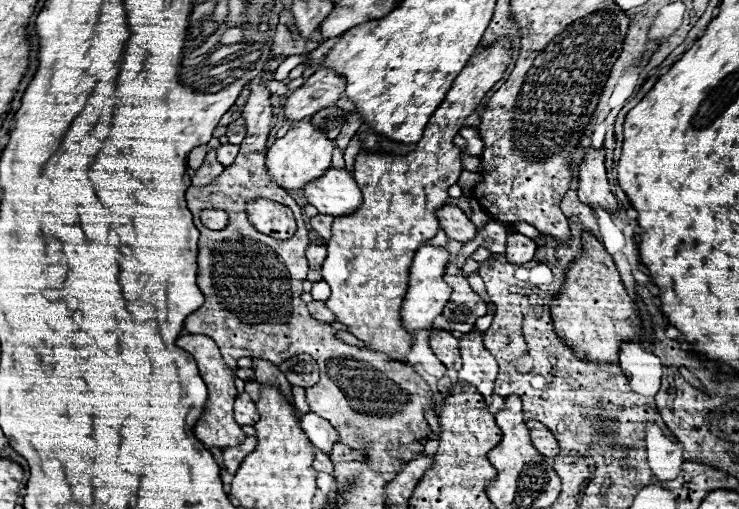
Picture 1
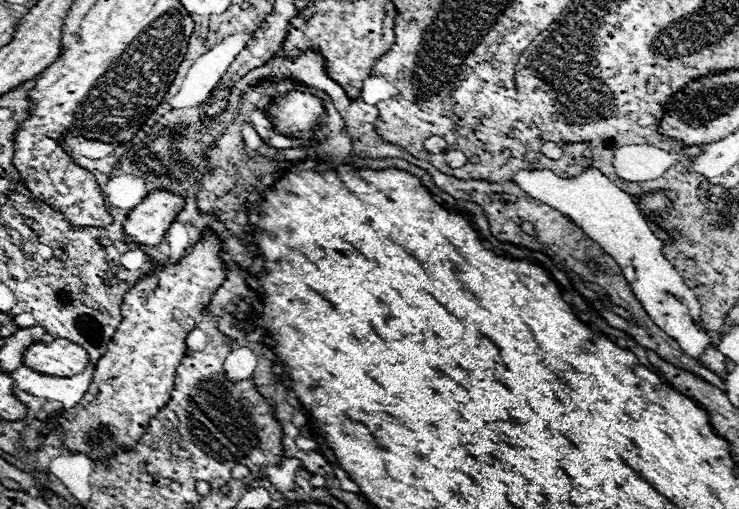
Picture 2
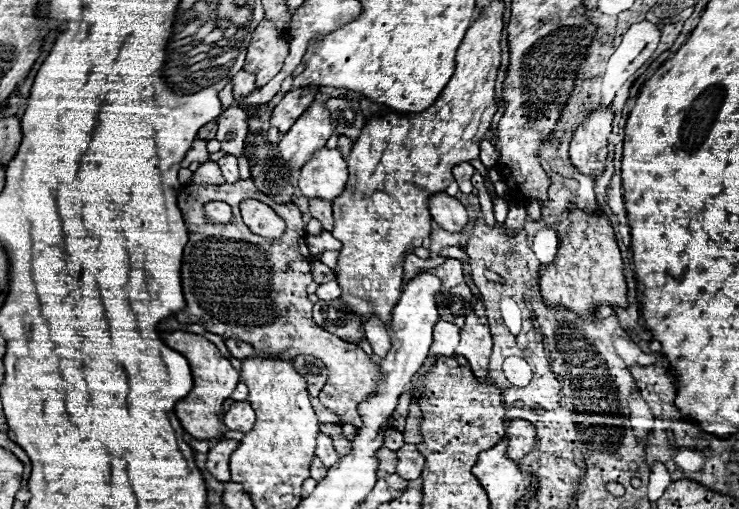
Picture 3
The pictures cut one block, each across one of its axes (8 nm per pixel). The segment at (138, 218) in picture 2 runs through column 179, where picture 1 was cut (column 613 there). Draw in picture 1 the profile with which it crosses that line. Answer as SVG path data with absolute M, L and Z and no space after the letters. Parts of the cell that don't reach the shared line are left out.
M588 150L578 168L578 198L590 208L602 208L606 212L618 212L618 200L610 192L604 168L604 150Z

